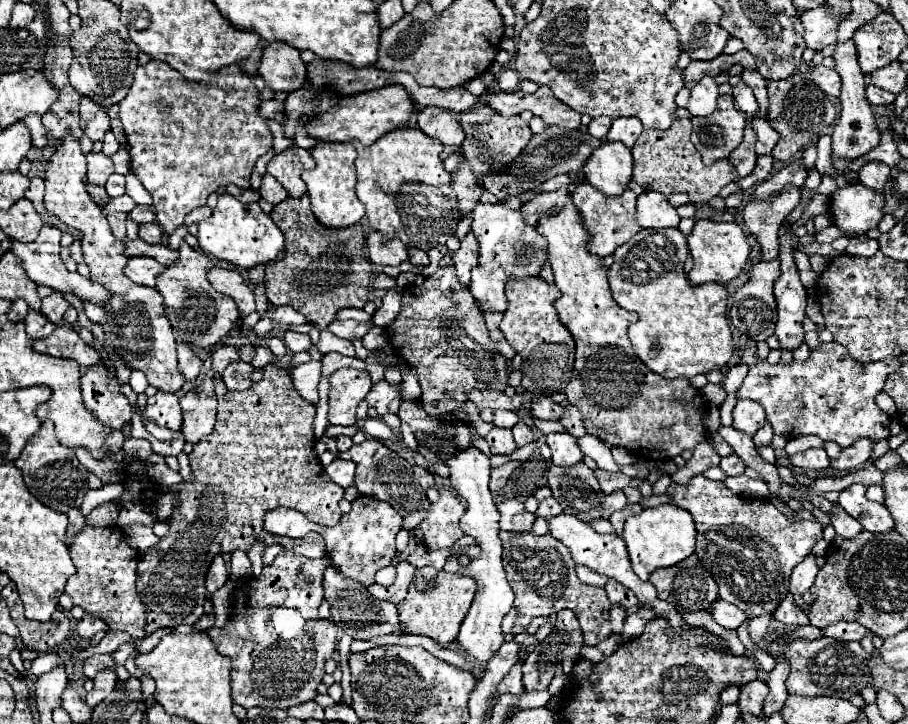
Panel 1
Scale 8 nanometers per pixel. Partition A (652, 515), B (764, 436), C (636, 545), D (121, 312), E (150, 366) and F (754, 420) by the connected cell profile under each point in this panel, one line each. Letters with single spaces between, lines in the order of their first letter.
A C
B
D E
F

